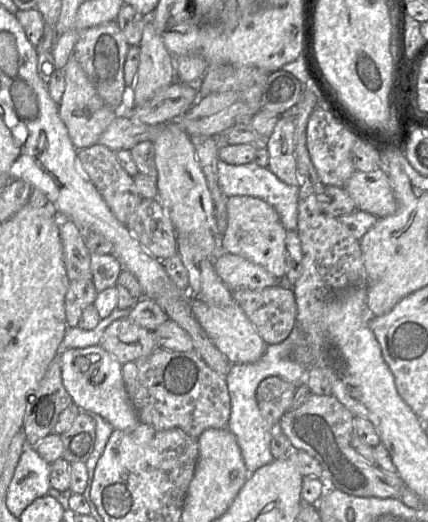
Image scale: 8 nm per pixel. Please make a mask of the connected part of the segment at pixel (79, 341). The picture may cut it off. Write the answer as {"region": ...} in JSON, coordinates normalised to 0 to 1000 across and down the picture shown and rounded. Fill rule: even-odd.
{"region":[[[269,590],[248,609],[234,613],[229,623],[213,632],[185,626],[157,626],[145,653],[145,667],[199,667],[231,661],[245,630],[269,613],[297,609],[304,592]]]}

